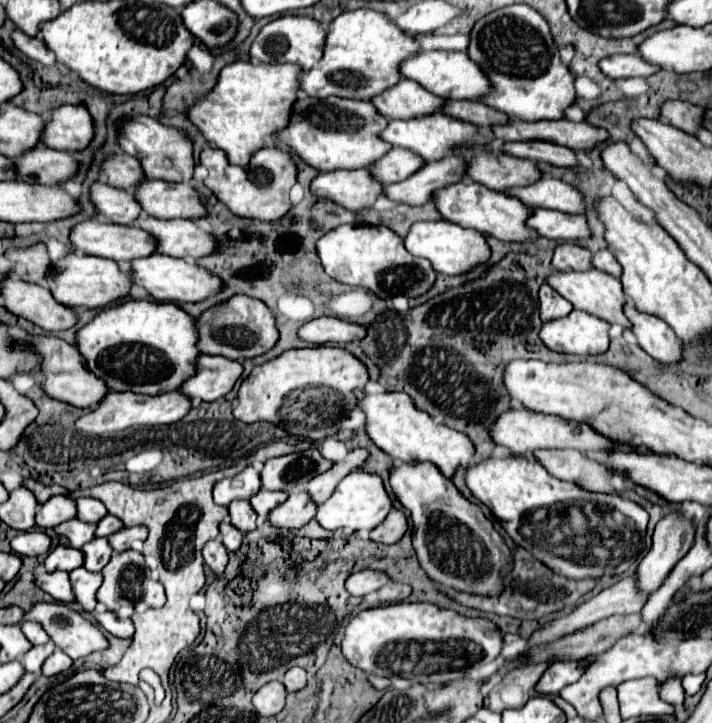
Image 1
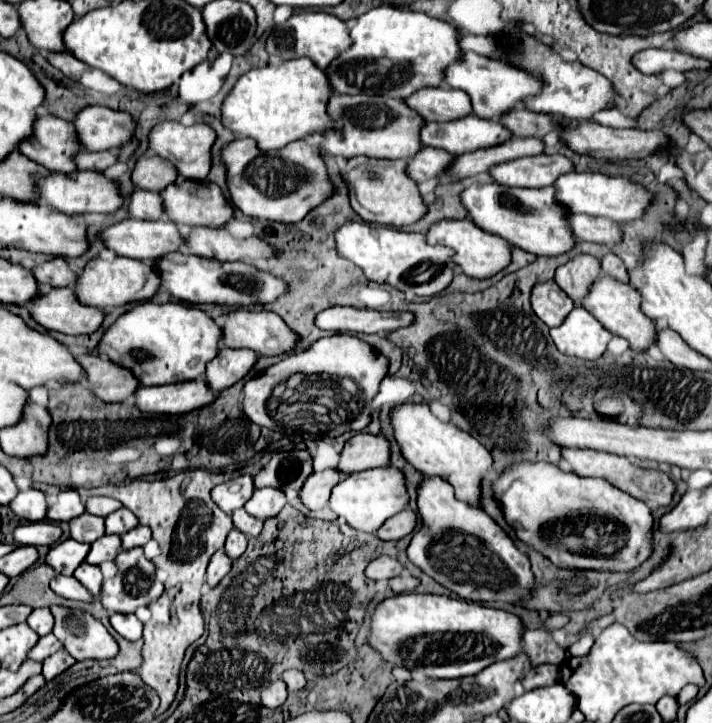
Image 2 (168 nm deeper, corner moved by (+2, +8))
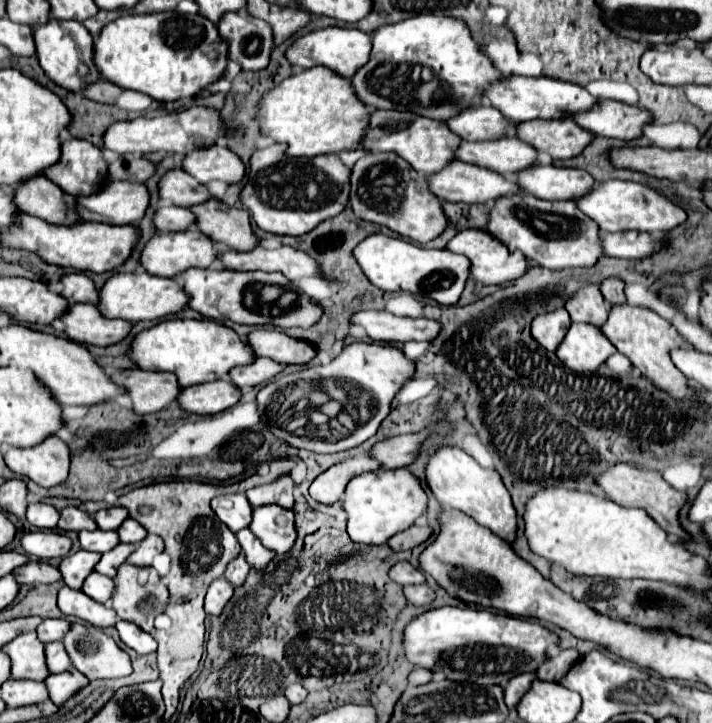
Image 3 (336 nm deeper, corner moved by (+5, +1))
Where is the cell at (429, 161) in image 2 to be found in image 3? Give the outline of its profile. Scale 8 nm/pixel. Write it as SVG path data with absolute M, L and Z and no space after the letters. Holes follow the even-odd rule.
M455 160L447 168L443 168L441 172L429 176L429 188L433 190L433 194L437 194L439 198L445 198L447 202L467 202L467 204L487 204L487 202L497 200L501 196L523 192L517 182L503 178L499 172L489 170L489 168L481 168L475 164L467 164L461 160Z

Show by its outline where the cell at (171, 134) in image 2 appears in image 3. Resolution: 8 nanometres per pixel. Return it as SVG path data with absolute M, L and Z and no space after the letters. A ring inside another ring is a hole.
M215 144L209 150L189 152L183 160L183 170L195 176L201 184L207 184L211 180L235 184L245 176L245 164L241 158L221 144Z

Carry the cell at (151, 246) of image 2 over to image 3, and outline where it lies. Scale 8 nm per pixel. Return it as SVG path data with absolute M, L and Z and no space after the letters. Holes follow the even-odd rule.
M185 230L185 232L175 232L175 234L159 232L143 248L141 266L153 276L175 278L177 274L181 274L183 270L189 270L189 268L209 268L219 258L219 254L221 252L215 248L215 242L209 240L205 234L201 234L199 230Z

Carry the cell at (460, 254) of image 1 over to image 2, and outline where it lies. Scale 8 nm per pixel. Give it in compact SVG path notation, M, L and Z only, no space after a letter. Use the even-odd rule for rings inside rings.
M442 219L438 223L434 223L426 233L424 233L426 241L430 245L444 245L450 247L454 251L454 255L448 259L452 265L456 265L462 273L466 273L468 277L476 277L476 279L484 279L484 277L492 277L494 273L498 273L500 269L504 269L510 263L510 245L492 233L482 231L480 227L476 227L470 219Z

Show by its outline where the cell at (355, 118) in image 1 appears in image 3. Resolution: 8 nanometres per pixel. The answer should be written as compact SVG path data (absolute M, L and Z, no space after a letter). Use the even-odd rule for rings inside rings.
M377 110L371 114L371 126L365 136L365 146L371 152L395 152L401 154L417 172L429 176L443 170L455 160L455 150L461 144L461 138L453 134L445 122L423 118L411 112L397 110Z

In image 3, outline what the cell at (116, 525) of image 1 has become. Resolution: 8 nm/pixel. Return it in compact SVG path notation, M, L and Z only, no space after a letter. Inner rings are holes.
M127 518L121 526L119 526L119 538L121 542L131 542L131 544L137 544L141 542L145 536L147 536L147 530L133 518Z

